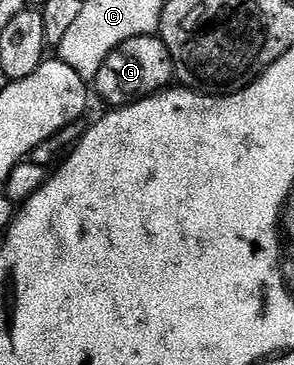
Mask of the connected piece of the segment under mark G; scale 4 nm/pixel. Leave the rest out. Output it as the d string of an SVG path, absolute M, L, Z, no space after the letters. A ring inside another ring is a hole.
M158 34L142 35L125 41L97 69L97 77L93 81L93 91L100 95L108 104L108 108L128 107L138 99L148 99L168 90L175 79L175 66L169 49L163 44Z

